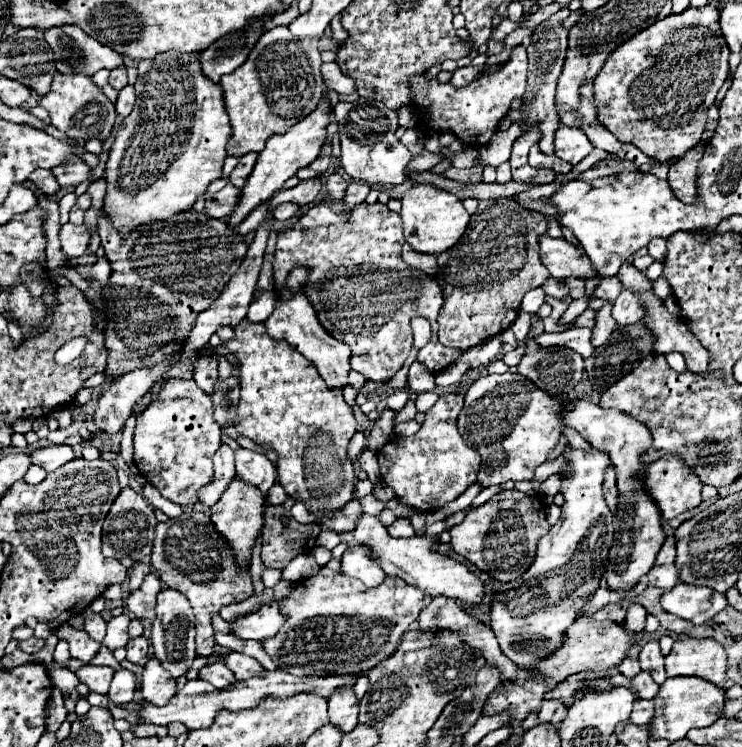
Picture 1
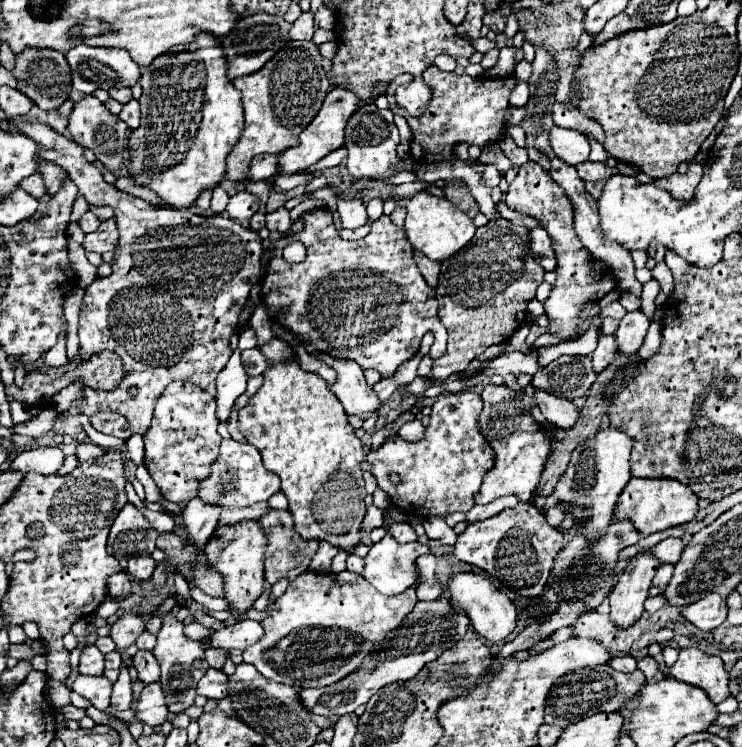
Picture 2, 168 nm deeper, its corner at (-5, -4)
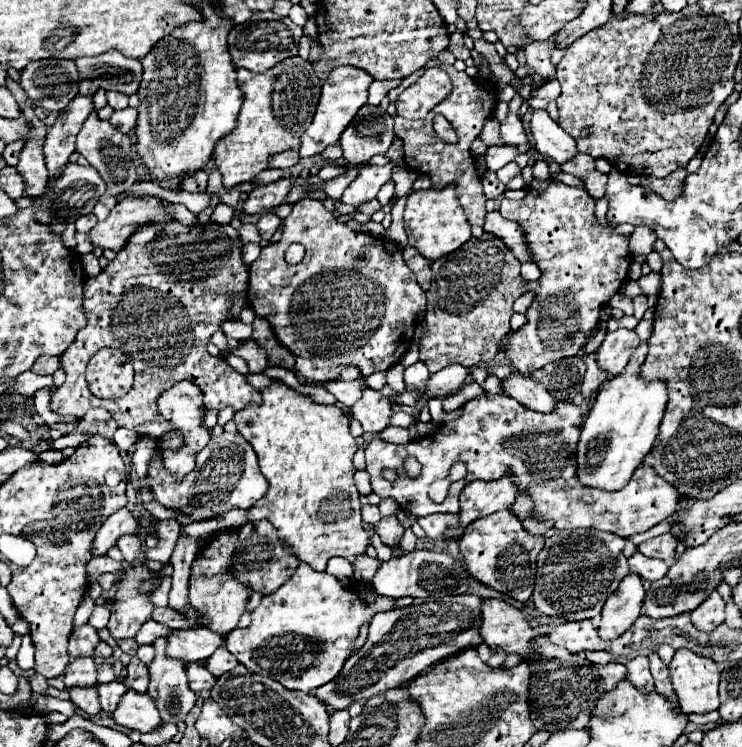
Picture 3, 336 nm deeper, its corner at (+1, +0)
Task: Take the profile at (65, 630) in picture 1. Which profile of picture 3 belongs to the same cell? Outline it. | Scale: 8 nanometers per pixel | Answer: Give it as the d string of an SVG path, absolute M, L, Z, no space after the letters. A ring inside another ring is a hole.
M76 657L64 675L66 687L90 687L96 685L96 663L94 657Z

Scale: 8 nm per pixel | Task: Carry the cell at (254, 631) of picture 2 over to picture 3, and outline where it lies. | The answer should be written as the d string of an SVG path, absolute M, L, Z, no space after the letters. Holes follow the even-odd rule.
M196 627L196 629L174 629L168 635L168 647L166 655L176 657L182 661L202 661L208 659L218 647L222 647L226 641L222 635L210 631L208 627Z

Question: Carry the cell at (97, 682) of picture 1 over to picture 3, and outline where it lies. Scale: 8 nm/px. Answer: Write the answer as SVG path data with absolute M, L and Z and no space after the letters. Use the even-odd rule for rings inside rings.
M70 687L68 689L70 699L76 703L78 709L82 709L86 715L98 715L100 713L100 701L98 701L98 689L94 687Z

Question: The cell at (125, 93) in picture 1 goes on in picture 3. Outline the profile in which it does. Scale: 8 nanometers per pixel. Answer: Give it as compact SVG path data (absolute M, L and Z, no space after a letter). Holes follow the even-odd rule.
M126 107L122 111L114 111L112 117L110 117L110 123L114 123L114 127L118 127L122 133L128 133L136 125L136 115L138 115L136 109Z

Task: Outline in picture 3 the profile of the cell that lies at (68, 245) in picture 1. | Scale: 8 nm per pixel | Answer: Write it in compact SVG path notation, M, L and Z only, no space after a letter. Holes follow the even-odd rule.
M126 197L110 211L108 219L98 223L88 235L94 247L120 251L136 227L156 221L166 223L172 215L160 207L156 197Z

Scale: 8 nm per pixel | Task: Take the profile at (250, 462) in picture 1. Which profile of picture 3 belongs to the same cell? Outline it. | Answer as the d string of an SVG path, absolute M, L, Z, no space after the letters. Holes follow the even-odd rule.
M222 433L210 439L210 445L204 447L196 457L196 467L190 471L184 481L176 483L172 475L162 465L162 453L156 451L150 459L148 477L152 479L152 491L160 505L176 511L184 511L194 519L210 519L218 513L230 509L250 509L262 495L268 491L266 477L260 473L256 453L252 445L240 433Z

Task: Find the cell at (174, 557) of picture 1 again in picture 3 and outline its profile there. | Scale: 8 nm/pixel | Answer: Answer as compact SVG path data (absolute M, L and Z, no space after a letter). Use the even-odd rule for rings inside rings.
M220 647L218 651L214 651L214 655L210 655L210 659L206 659L206 669L216 677L230 671L234 665L238 665L238 661L226 647Z

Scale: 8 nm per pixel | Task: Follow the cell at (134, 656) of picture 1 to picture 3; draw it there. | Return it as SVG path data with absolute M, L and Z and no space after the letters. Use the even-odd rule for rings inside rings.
M132 657L132 661L128 663L128 675L124 679L124 685L138 693L146 693L148 681L148 665L144 665L138 657Z

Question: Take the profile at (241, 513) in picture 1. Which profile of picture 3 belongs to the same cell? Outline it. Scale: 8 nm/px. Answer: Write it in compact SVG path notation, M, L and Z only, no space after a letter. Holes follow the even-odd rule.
M230 533L228 537L216 537L212 539L202 553L192 563L192 575L190 575L190 603L198 609L200 619L198 623L210 627L212 631L220 635L228 635L236 625L242 613L246 613L250 589L240 583L240 579L230 571L230 563L234 559L234 549L238 543L238 535Z

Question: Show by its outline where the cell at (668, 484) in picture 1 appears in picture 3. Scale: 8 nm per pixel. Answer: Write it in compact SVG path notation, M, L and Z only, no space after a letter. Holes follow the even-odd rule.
M480 395L474 397L470 401L466 401L460 407L460 417L442 423L434 435L426 435L414 441L408 441L406 445L394 445L388 441L382 441L378 435L368 443L368 447L364 447L366 453L366 471L370 473L370 481L372 481L372 489L378 497L394 497L396 503L408 511L410 515L416 517L424 517L424 515L432 515L432 513L458 513L460 505L458 505L458 497L460 491L464 489L464 485L468 485L470 481L476 479L498 479L508 471L512 471L512 475L516 477L518 489L524 491L528 489L534 501L534 517L538 515L540 521L552 519L556 529L578 529L578 527L592 527L598 531L610 531L616 533L620 537L630 537L636 533L644 533L650 527L658 525L660 521L668 519L670 515L674 515L674 511L678 511L678 491L674 491L674 487L670 487L670 483L666 483L664 479L660 479L650 467L640 465L630 483L614 493L602 491L602 489L592 489L592 487L584 487L578 479L576 479L576 459L574 459L574 451L576 451L576 443L580 437L580 427L582 427L582 409L574 403L558 403L556 409L552 413L536 413L530 411L528 407L522 407L516 399L510 399L506 395ZM408 457L416 457L418 463L422 465L422 471L418 477L410 477L406 473L406 459ZM454 461L464 461L468 467L468 475L462 481L456 481L450 485L448 497L442 503L434 503L428 497L428 487L432 485L432 481L436 479L444 479L452 467ZM384 467L396 469L398 471L398 479L394 483L382 479L380 471Z

